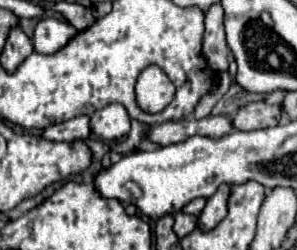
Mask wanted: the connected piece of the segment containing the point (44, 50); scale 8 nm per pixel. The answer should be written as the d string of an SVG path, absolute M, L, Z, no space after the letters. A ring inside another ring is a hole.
M56 18L40 20L34 30L34 50L46 56L54 54L58 52L58 48L64 48L76 34L78 30L68 22L62 22Z

